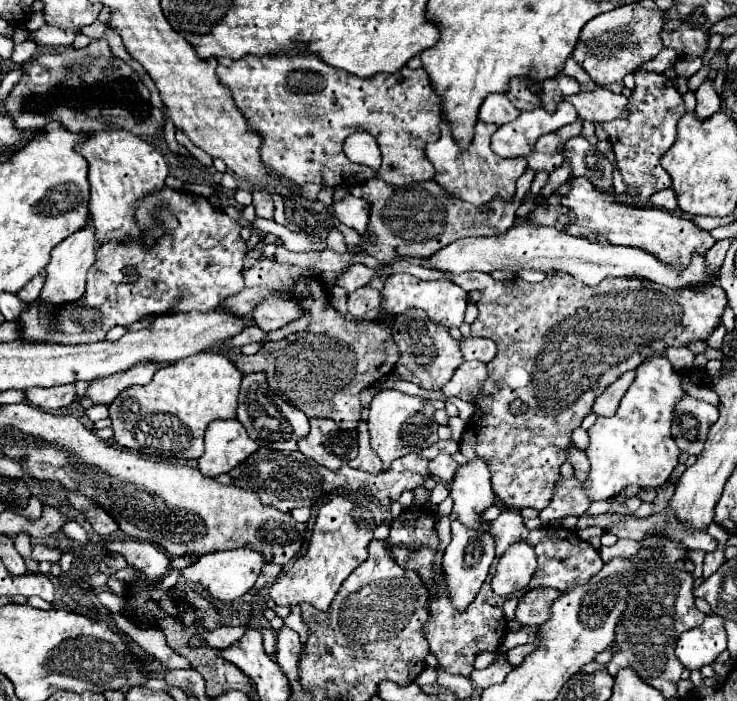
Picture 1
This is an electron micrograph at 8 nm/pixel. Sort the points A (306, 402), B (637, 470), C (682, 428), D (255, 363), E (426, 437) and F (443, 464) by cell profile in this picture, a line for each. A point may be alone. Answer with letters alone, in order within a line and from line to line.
A D
B
C
E
F

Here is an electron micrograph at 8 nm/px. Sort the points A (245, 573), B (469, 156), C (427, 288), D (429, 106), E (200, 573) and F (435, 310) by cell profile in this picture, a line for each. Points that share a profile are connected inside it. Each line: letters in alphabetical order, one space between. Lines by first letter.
A E
B
C F
D

